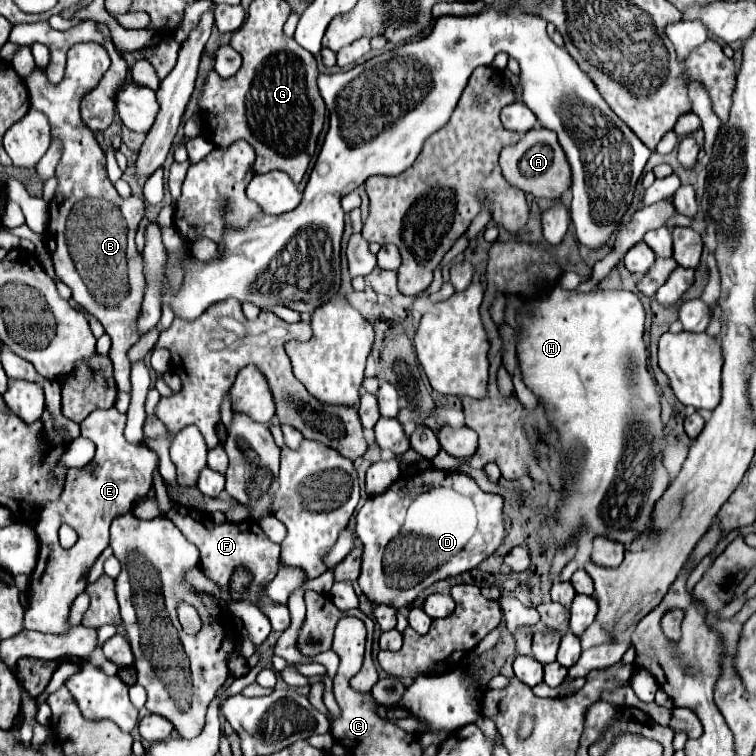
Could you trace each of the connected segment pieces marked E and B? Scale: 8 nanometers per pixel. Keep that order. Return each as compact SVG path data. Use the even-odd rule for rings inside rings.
M116 407L112 409L96 409L92 411L90 417L84 419L84 423L80 423L82 427L82 437L92 439L96 445L96 455L92 459L90 465L82 467L82 469L68 469L66 471L66 481L62 487L62 493L58 499L50 501L44 505L40 521L36 525L36 535L40 545L46 551L40 551L38 555L38 565L30 577L30 607L24 615L24 629L32 629L32 631L42 631L42 633L52 633L52 635L62 635L70 629L70 605L76 599L78 593L82 593L86 589L86 575L88 569L92 567L92 563L98 559L98 555L108 547L108 539L110 539L110 523L116 515L128 513L132 511L132 507L142 501L148 491L152 489L152 473L156 469L156 453L146 445L130 445L122 431L124 431L124 423L126 423L126 415L118 413ZM62 523L68 523L70 527L76 529L78 533L78 541L74 547L70 547L68 551L62 549L60 541L58 541L58 529Z
M78 43L68 51L66 77L58 85L50 85L44 75L44 69L38 69L38 67L36 67L34 75L30 75L30 79L24 79L24 83L28 87L32 107L46 113L46 117L50 119L52 139L58 137L64 143L62 159L56 167L58 191L56 191L54 199L50 201L50 223L48 223L46 237L44 237L46 247L52 255L56 275L72 289L72 299L76 303L80 303L88 313L92 313L104 325L104 331L110 335L112 347L110 347L108 357L114 363L114 379L116 379L118 391L130 393L132 385L130 385L128 351L132 345L136 345L140 341L140 331L138 331L136 321L140 315L140 305L142 305L144 289L146 289L144 273L142 273L142 255L138 253L136 243L134 243L134 235L136 235L138 225L144 217L144 201L134 195L128 199L122 199L116 193L116 189L110 183L108 173L106 173L106 155L104 155L102 147L98 145L98 141L94 139L94 133L80 119L82 97L98 85L98 79L102 79L102 75L108 67L110 67L110 57L102 45Z

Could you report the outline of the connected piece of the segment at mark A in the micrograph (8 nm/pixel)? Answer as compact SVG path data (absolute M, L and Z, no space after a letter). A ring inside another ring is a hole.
M544 127L530 129L516 145L504 147L500 153L500 169L504 179L522 189L524 193L532 193L542 199L560 199L560 195L570 187L570 165L566 163L566 155L556 141L554 131Z

